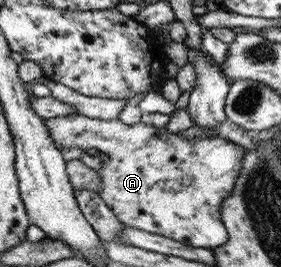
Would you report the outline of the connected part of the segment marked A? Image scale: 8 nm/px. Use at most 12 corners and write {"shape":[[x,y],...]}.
{"shape":[[74,112],[59,150],[109,157],[96,192],[122,225],[226,243],[247,153],[219,136]]}

